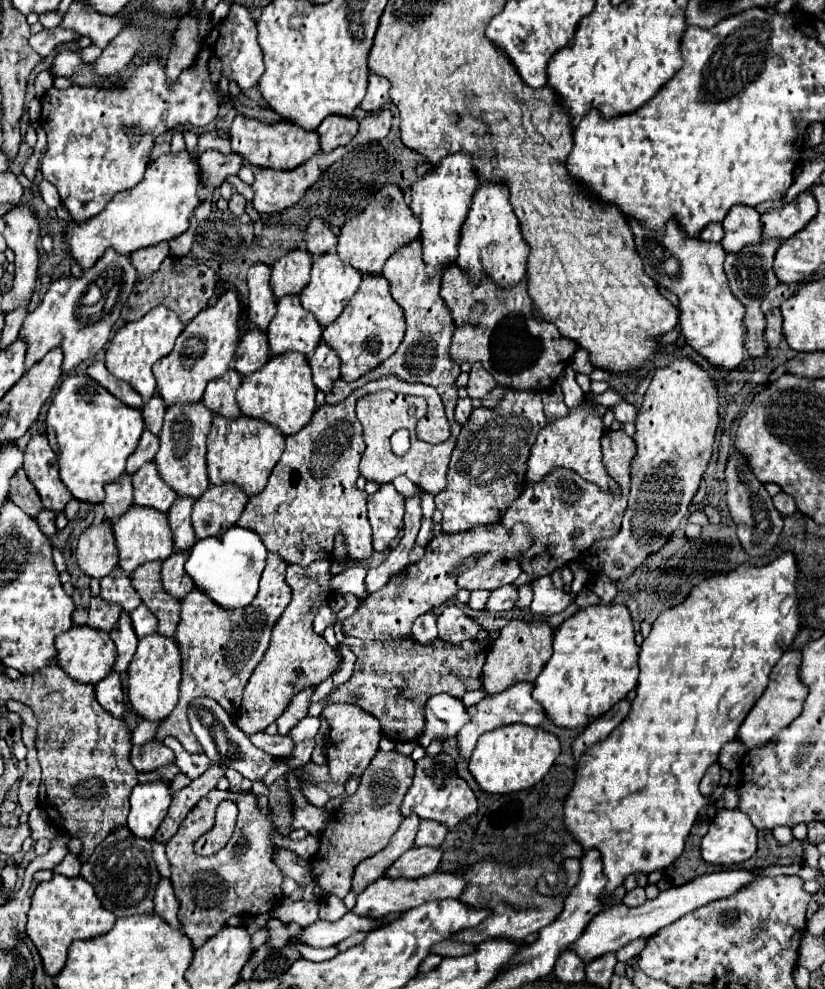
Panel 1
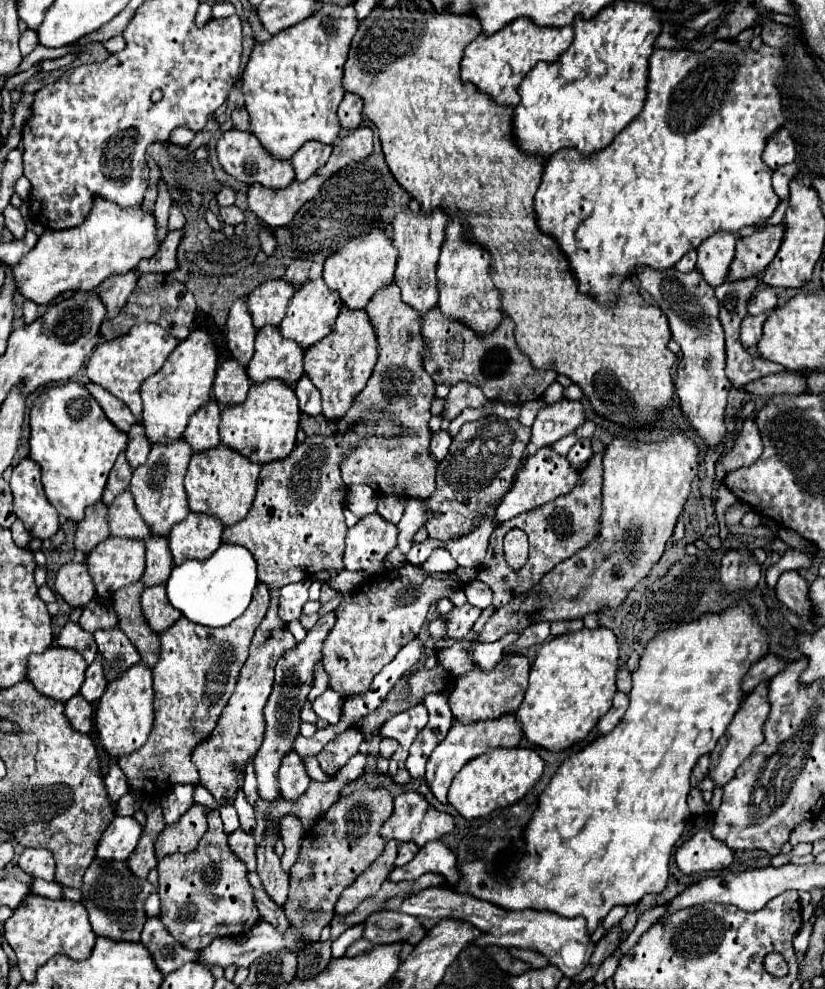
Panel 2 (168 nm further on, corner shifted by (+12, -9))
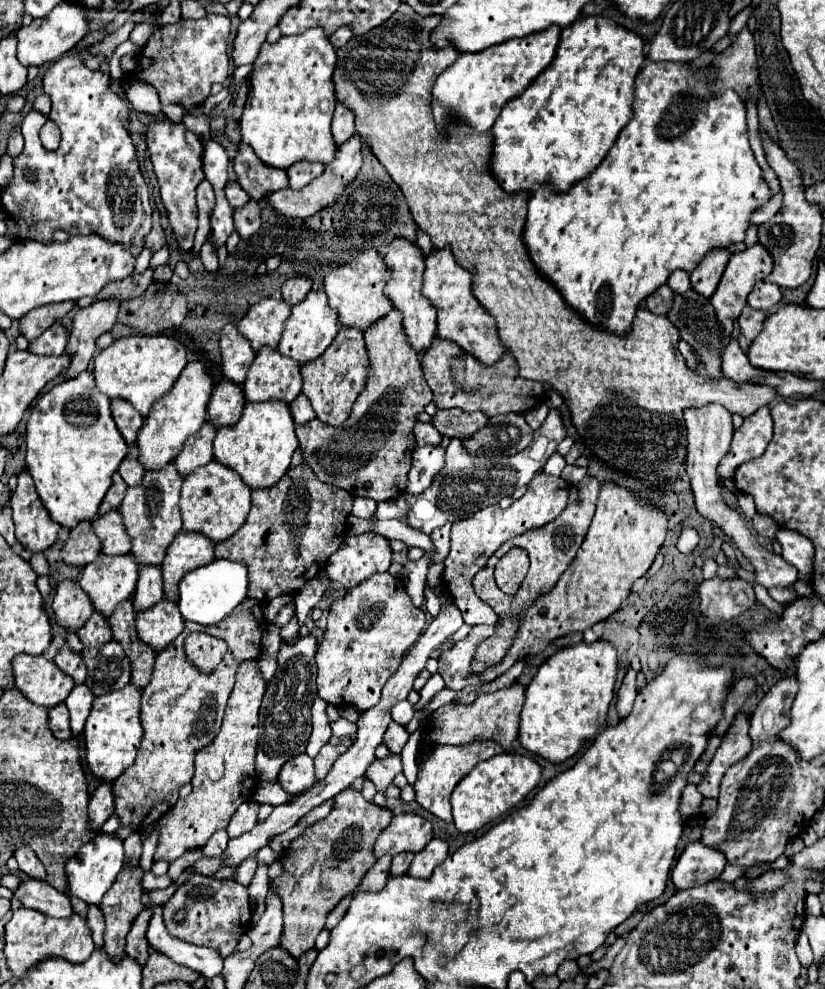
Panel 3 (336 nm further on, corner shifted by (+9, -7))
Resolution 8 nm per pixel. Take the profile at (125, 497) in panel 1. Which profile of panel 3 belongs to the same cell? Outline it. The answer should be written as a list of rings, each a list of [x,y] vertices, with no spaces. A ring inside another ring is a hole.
[[[79,522],[71,530],[71,536],[65,542],[61,554],[63,560],[71,566],[85,566],[99,556],[99,538],[95,536],[91,522]]]

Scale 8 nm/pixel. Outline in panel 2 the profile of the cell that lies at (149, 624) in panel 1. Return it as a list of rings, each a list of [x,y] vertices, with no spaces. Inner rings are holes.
[[[118,628],[98,630],[94,634],[94,640],[98,644],[98,654],[104,658],[106,682],[120,678],[130,666],[140,662],[140,654],[136,654],[136,648],[128,644],[128,638],[124,638]]]

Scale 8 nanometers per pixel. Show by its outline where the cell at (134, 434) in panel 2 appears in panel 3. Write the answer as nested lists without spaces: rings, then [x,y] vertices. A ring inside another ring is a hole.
[[[131,444],[129,454],[123,458],[123,462],[119,466],[119,474],[129,486],[137,486],[145,472],[145,468],[143,468],[143,464],[139,464],[137,456],[139,456],[139,448],[137,448],[137,444]]]

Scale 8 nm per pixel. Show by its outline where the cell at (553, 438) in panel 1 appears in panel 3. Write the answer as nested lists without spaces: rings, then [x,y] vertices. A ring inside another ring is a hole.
[[[541,470],[533,476],[531,484],[527,486],[527,492],[519,500],[515,500],[509,508],[498,510],[497,505],[489,506],[475,512],[473,516],[469,516],[465,520],[457,520],[453,524],[451,550],[449,550],[449,556],[445,558],[443,584],[445,584],[445,590],[455,598],[455,604],[463,612],[463,620],[467,624],[477,626],[477,624],[495,624],[497,622],[497,614],[489,608],[489,604],[485,604],[483,600],[479,600],[479,596],[475,596],[475,590],[471,586],[471,576],[475,576],[487,564],[487,558],[505,540],[509,540],[517,534],[523,534],[529,528],[539,528],[539,526],[551,522],[553,518],[557,518],[569,500],[569,490],[565,490],[565,488],[567,488],[567,482],[563,478],[545,474]]]

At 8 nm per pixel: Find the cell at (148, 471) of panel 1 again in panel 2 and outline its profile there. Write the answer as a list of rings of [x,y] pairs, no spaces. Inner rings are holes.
[[[128,492],[116,496],[116,500],[108,506],[108,526],[110,534],[118,538],[148,538],[148,530],[144,530],[144,522],[140,522],[140,514],[136,514],[132,494]]]

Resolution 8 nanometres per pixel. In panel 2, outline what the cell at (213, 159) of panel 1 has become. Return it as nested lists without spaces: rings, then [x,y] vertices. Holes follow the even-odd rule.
[[[174,230],[174,232],[168,232],[166,240],[162,242],[158,254],[154,254],[152,258],[140,262],[140,266],[136,266],[138,270],[138,276],[144,276],[148,272],[154,272],[154,274],[168,274],[176,268],[176,248],[182,240],[182,230]]]

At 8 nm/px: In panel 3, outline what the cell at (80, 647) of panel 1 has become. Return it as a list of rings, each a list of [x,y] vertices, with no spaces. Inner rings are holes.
[[[19,654],[13,660],[15,686],[33,702],[45,708],[53,708],[65,702],[75,682],[55,662],[43,656]]]

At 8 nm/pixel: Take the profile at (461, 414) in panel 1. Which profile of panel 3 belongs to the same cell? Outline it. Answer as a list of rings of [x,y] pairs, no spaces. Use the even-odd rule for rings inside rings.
[[[425,444],[413,450],[413,468],[409,470],[407,492],[421,494],[427,490],[445,464],[445,448],[441,444]]]

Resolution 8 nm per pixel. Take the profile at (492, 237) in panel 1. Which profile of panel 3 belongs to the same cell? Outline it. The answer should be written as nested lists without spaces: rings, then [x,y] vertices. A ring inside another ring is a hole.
[[[449,246],[433,248],[425,260],[425,280],[423,294],[437,306],[437,336],[457,342],[465,352],[479,358],[483,364],[495,364],[505,352],[495,318],[477,302],[473,296],[473,274],[455,260]]]

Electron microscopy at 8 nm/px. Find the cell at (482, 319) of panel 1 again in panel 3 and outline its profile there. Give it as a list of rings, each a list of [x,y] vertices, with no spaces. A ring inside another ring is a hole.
[[[435,336],[431,348],[421,354],[421,364],[425,380],[433,390],[433,402],[437,404],[437,408],[461,408],[467,412],[481,410],[487,416],[497,416],[505,412],[523,414],[541,404],[541,396],[545,392],[541,382],[525,380],[519,376],[517,360],[511,356],[509,350],[493,366],[485,366],[479,364],[479,360],[475,360],[475,356],[471,356],[469,352],[463,352],[453,340],[443,340]]]

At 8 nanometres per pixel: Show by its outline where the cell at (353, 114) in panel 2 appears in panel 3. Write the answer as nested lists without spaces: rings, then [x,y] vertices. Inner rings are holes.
[[[337,104],[331,130],[333,130],[335,142],[337,144],[343,144],[345,140],[349,140],[355,134],[355,114],[347,106]]]

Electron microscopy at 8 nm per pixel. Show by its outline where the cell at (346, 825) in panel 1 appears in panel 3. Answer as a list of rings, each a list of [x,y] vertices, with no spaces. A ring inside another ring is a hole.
[[[347,788],[333,798],[333,812],[315,822],[303,836],[295,838],[283,856],[285,874],[275,878],[275,886],[283,898],[283,934],[281,946],[299,958],[311,950],[317,934],[325,928],[329,912],[339,904],[341,898],[351,894],[365,872],[377,862],[373,844],[383,828],[389,826],[393,812],[377,804],[367,802],[361,792]]]

